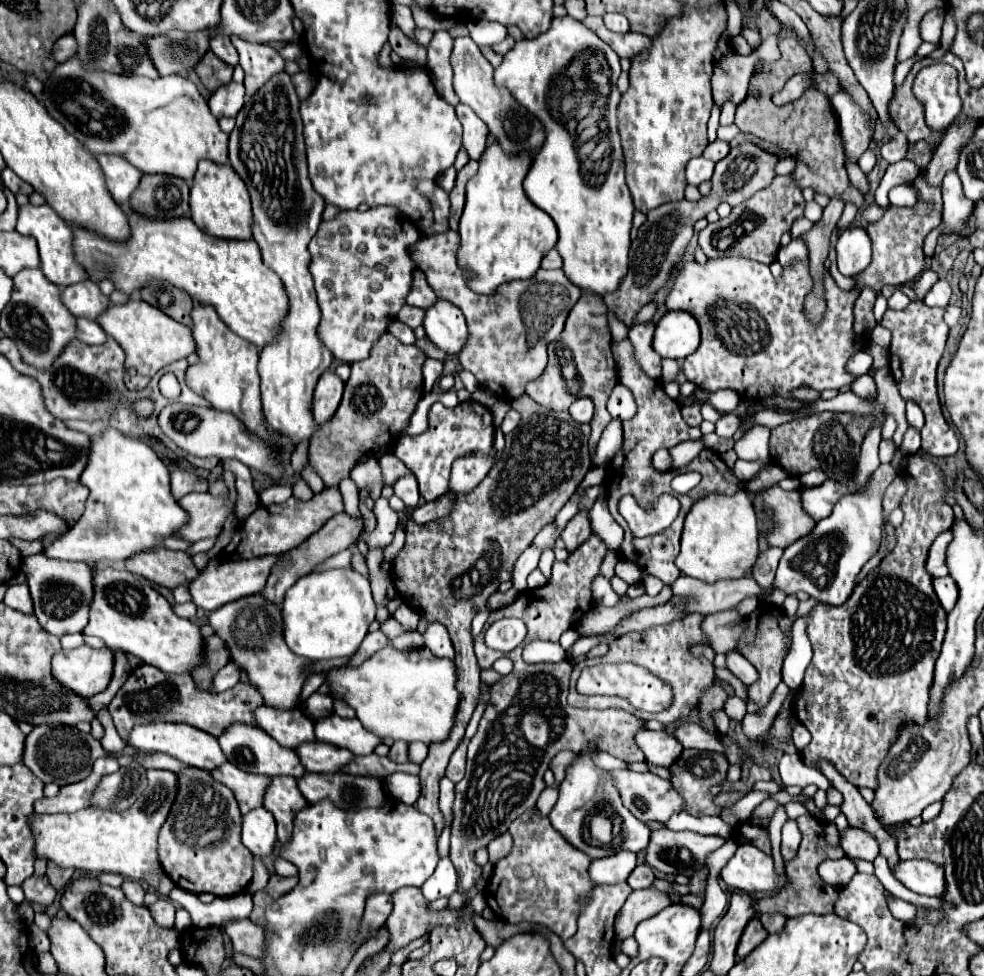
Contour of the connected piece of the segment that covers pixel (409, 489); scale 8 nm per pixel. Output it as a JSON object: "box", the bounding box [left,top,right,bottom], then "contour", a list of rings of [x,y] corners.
{"box":[394,474,420,508],"contour":[[[406,474],[402,476],[396,484],[394,484],[394,494],[408,506],[408,508],[416,508],[420,494],[418,494],[418,486],[416,486],[416,476],[414,474]]]}

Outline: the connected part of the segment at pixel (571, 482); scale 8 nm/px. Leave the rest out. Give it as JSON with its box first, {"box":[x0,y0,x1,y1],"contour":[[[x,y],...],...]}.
{"box":[392,394,592,832],"contour":[[[526,394],[512,400],[512,408],[522,414],[522,420],[520,426],[506,436],[500,462],[492,466],[474,492],[458,494],[456,508],[440,522],[416,524],[408,512],[406,544],[392,564],[392,582],[398,596],[420,614],[418,632],[424,634],[428,622],[440,622],[446,626],[456,650],[456,690],[460,692],[460,702],[454,728],[446,740],[430,744],[418,774],[422,794],[420,800],[416,800],[416,810],[428,814],[436,822],[438,832],[442,832],[444,826],[438,810],[438,784],[452,752],[464,736],[480,694],[480,666],[470,636],[472,618],[486,610],[486,600],[498,590],[500,582],[510,580],[516,558],[532,544],[542,526],[556,518],[592,466],[588,424],[576,422],[568,412],[548,410]]]}

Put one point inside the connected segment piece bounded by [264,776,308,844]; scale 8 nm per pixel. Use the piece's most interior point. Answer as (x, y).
(282, 797)

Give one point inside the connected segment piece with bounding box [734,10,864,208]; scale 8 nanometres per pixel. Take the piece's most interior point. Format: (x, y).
(806, 129)

